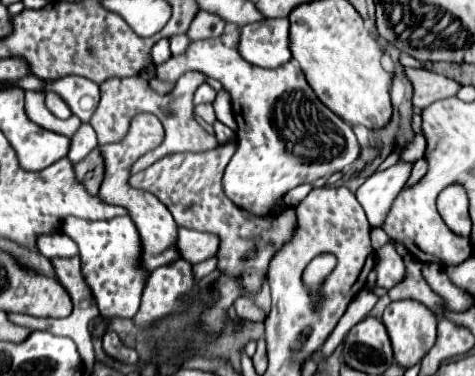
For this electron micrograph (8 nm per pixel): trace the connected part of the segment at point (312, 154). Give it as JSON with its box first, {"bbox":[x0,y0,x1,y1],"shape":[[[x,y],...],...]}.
{"bbox":[157,29,359,215],"shape":[[[237,29],[231,33],[223,33],[221,37],[215,39],[203,39],[203,41],[191,41],[187,51],[171,57],[163,65],[157,67],[157,77],[163,81],[175,83],[183,73],[187,71],[199,71],[207,77],[217,79],[223,89],[231,95],[233,103],[233,117],[239,125],[237,129],[237,141],[239,149],[231,157],[225,175],[223,175],[223,187],[227,191],[227,197],[233,203],[239,203],[239,207],[247,207],[253,215],[265,215],[273,209],[277,201],[281,201],[287,191],[301,183],[313,183],[315,179],[321,177],[331,177],[333,173],[339,173],[347,169],[357,157],[359,157],[359,143],[357,137],[339,115],[335,115],[329,107],[325,107],[309,83],[305,81],[303,71],[295,61],[287,61],[285,65],[277,69],[259,69],[247,61],[243,61],[237,55],[237,43],[239,35]]]}

